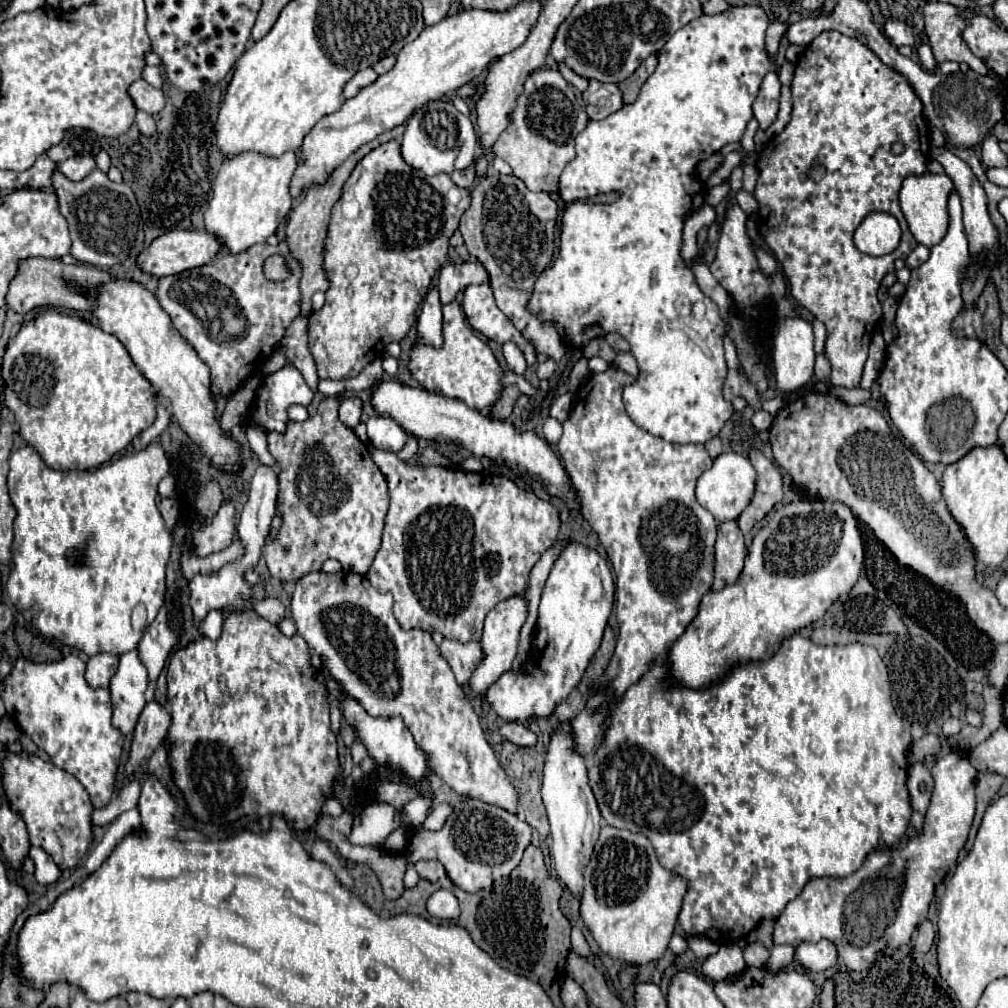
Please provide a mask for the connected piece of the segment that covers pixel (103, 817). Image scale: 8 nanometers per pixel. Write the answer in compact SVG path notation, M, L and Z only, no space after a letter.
M131 781L111 797L111 803L107 807L93 811L93 823L105 823L105 825L113 823L123 811L133 809L137 801L139 801L139 783Z

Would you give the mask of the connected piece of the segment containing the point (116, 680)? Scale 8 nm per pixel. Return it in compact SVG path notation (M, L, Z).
M137 651L123 653L119 657L119 669L111 679L111 699L113 727L117 727L125 737L133 733L135 723L145 707L145 691L147 673Z

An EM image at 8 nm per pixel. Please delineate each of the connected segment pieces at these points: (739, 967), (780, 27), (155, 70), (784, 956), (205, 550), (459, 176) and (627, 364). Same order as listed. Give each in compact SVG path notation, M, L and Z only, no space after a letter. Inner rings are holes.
M723 945L715 955L707 957L703 963L703 973L715 981L725 979L727 975L741 973L743 969L745 961L739 945Z
M775 21L773 25L769 25L767 29L767 55L771 61L775 61L777 57L777 49L779 49L779 41L781 41L781 33L785 33L785 29L789 27L789 23L783 23L783 21Z
M147 65L147 67L143 69L141 77L143 77L147 83L151 83L153 87L157 87L157 89L163 85L163 79L161 79L161 69L159 69L159 67L149 67L149 65Z
M775 945L769 953L765 969L787 969L793 963L793 947L791 945Z
M233 503L221 505L221 509L213 517L213 521L207 527L195 531L195 537L193 537L195 553L199 557L207 557L215 551L229 547L231 539L233 539L233 525L235 525L233 519L235 519Z
M469 167L469 169L463 169L463 171L455 171L453 175L451 175L451 179L459 185L459 187L473 187L473 183L475 183L475 177L473 177L473 167Z
M625 351L617 353L615 363L617 363L619 369L623 369L623 371L629 373L629 375L637 375L637 371L639 371L639 369L637 369L637 363L635 363L635 357L633 357L631 353L625 353Z

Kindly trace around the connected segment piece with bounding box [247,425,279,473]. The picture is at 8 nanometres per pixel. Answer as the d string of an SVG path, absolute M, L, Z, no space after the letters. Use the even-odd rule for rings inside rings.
M249 425L249 429L247 429L247 439L249 439L251 449L257 453L257 457L259 457L263 463L271 465L271 467L275 469L275 473L279 473L277 461L275 461L275 459L271 457L271 453L267 451L267 435L265 435L265 431L263 431L261 427L257 427L257 425Z

